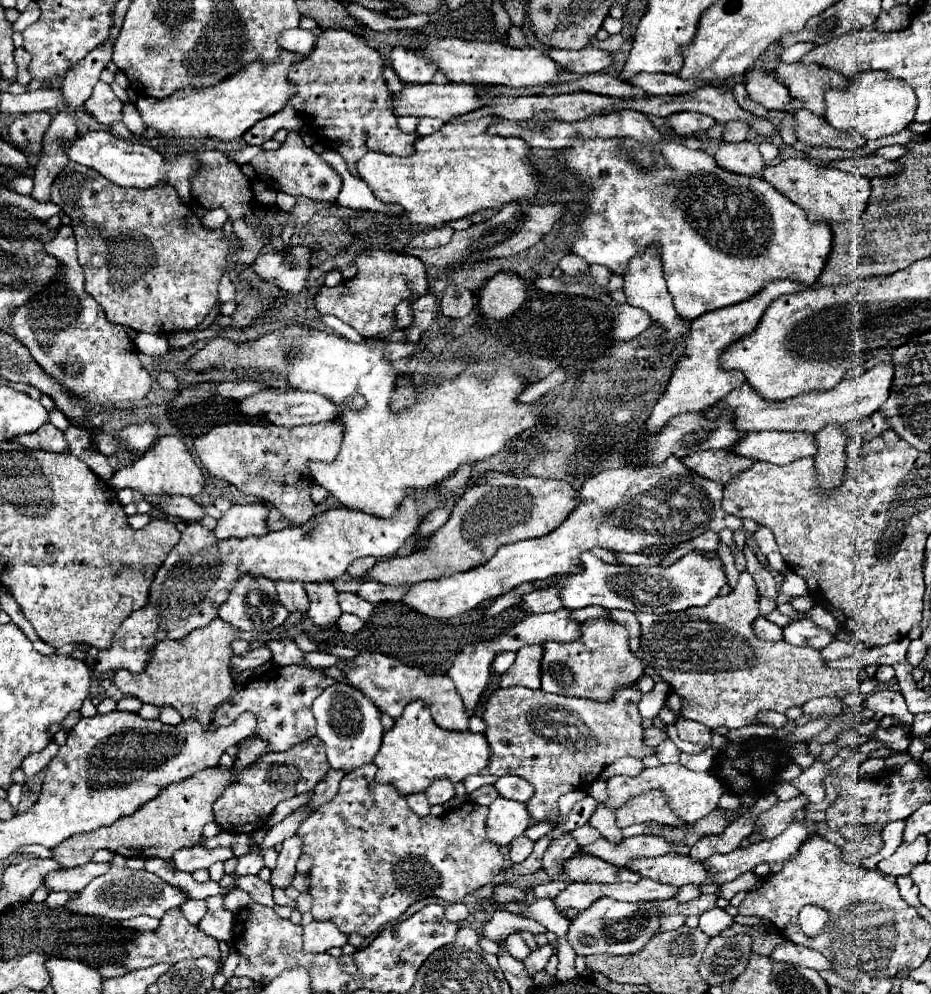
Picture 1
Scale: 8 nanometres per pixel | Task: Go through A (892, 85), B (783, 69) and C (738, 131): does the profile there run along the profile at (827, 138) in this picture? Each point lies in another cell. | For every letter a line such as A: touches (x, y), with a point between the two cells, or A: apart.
A: touches (844, 130)
B: touches (811, 113)
C: apart

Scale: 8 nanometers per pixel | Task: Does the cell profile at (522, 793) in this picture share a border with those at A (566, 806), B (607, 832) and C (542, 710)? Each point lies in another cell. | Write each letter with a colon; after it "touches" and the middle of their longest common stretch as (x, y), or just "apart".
A: apart
B: apart
C: touches (524, 779)

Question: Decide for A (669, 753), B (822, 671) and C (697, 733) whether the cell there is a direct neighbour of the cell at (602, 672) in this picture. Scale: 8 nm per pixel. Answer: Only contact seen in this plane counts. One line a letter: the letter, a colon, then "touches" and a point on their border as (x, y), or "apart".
A: apart
B: touches (641, 660)
C: apart

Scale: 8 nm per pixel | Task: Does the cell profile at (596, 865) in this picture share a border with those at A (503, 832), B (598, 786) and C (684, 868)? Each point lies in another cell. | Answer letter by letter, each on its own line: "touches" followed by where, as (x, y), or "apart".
A: apart
B: apart
C: touches (633, 871)

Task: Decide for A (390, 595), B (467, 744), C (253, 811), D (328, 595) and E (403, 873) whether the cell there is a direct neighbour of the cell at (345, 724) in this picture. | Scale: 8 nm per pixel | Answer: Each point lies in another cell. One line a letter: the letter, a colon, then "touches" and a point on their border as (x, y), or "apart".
A: apart
B: touches (379, 747)
C: touches (324, 750)
D: apart
E: touches (358, 767)

